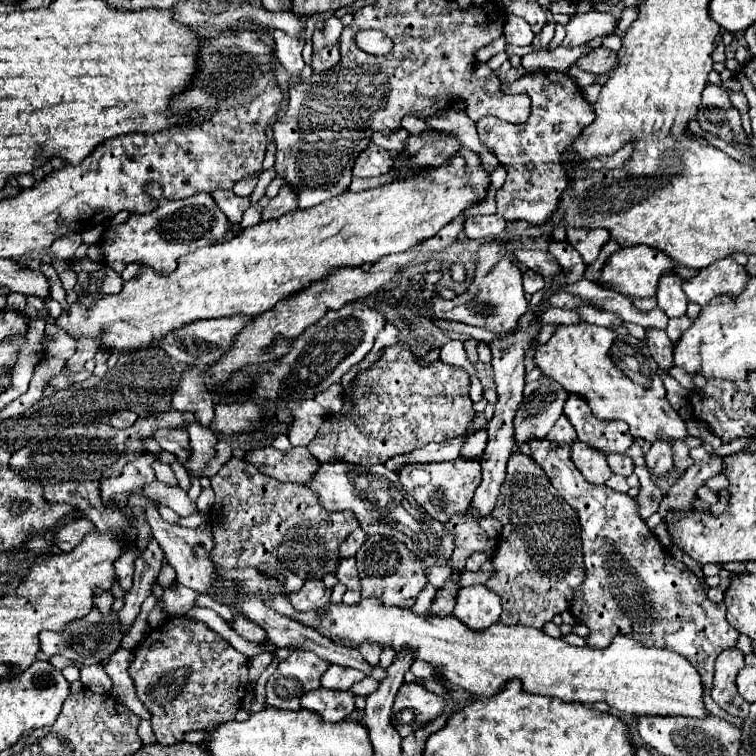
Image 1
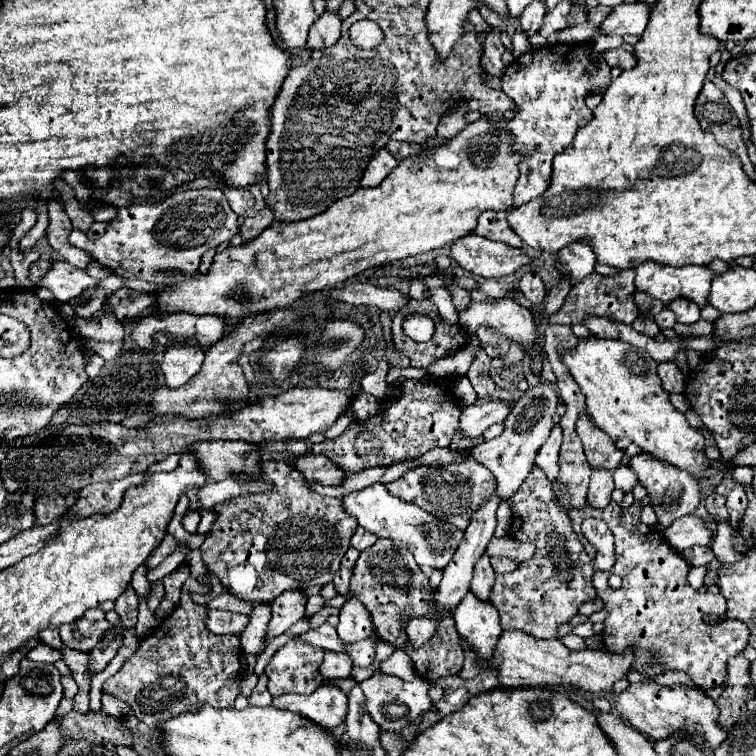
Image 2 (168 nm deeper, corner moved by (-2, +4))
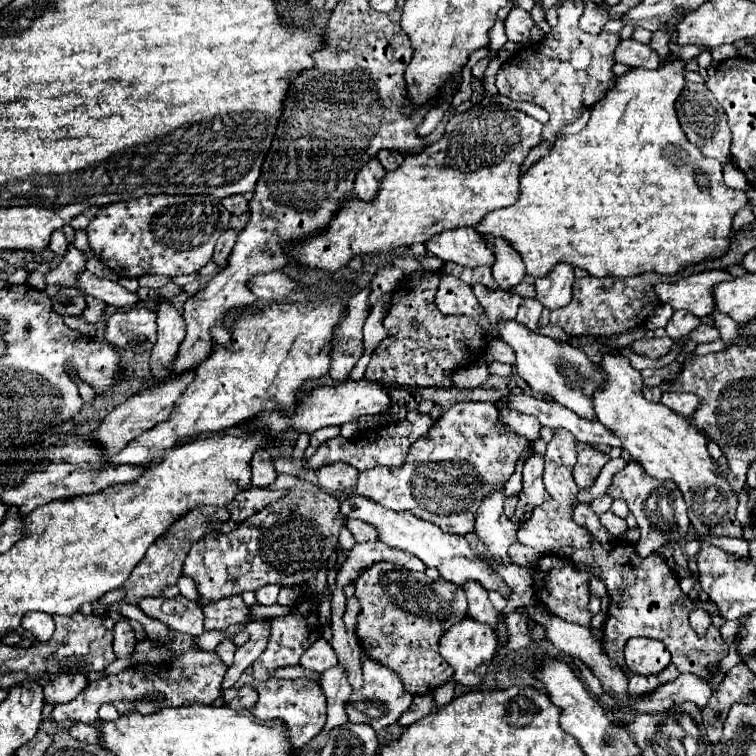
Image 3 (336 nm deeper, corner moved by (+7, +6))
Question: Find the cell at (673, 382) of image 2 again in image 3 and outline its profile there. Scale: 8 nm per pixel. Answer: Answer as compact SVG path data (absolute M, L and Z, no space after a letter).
M665 392L663 398L661 398L661 402L667 408L671 408L673 412L677 412L679 416L685 416L689 420L693 420L695 410L703 404L699 400L699 396L695 396L695 394L679 394L679 392Z

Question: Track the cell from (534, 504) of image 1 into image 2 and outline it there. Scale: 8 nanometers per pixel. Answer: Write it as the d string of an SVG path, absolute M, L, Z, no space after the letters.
M538 466L530 470L528 478L506 502L514 516L508 536L520 542L532 542L536 552L528 562L518 564L514 572L496 576L490 602L500 612L502 630L524 630L536 638L556 638L558 628L578 614L580 604L594 600L594 560L586 554L574 532L572 518L556 500L552 482Z

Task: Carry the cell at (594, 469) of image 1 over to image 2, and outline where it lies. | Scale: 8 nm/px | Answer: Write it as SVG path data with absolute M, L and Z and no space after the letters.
M592 468L590 486L588 486L588 502L596 508L606 506L610 502L610 494L614 490L614 478L610 470Z

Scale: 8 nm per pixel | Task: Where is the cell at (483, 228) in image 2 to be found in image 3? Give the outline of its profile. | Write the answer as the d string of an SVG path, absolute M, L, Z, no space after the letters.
M487 240L489 250L495 256L493 262L493 278L497 280L501 290L509 290L515 288L523 278L525 278L525 264L523 260L519 260L517 252L507 246L505 240Z

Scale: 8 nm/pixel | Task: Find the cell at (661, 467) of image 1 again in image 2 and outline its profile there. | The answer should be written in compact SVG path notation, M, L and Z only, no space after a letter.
M640 452L630 460L630 466L636 470L638 480L646 486L648 490L648 498L656 510L658 516L658 526L668 528L676 518L684 516L684 514L692 514L696 510L696 506L700 504L700 490L698 490L698 482L694 480L692 474L688 474L686 470L680 470L676 466L670 466L664 460L654 458L648 452Z

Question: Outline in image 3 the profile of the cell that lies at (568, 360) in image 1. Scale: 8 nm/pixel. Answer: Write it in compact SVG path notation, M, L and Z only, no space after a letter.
M607 354L603 356L601 370L607 374L607 384L593 396L597 420L615 432L623 442L623 448L631 454L631 460L641 464L649 476L677 484L687 502L689 520L699 534L743 536L743 528L735 518L735 490L725 476L719 476L719 466L707 452L707 438L663 404L647 402L641 394L643 378L631 368L627 358Z

